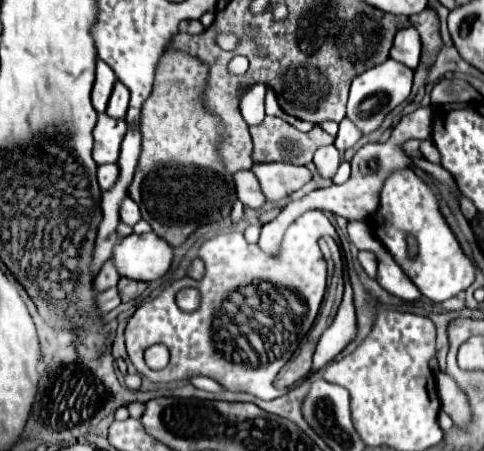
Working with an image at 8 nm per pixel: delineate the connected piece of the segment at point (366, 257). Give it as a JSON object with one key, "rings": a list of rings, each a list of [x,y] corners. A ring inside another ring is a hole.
{"rings":[[[360,251],[358,253],[358,261],[360,265],[364,267],[364,271],[370,275],[370,277],[376,277],[376,255],[370,253],[370,251]]]}

